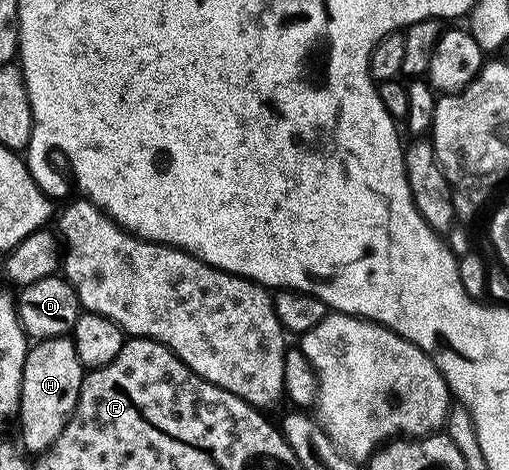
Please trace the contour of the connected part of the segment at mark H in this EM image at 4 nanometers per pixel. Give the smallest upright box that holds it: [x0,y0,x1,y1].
[18,336,87,454]

